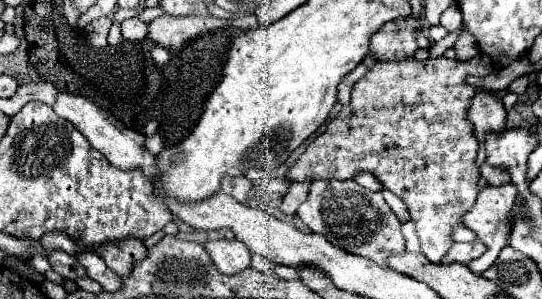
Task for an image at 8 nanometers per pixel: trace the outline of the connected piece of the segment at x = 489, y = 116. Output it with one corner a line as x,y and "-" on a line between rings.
477,88
475,96
471,98
469,108
469,120
475,126
475,136
479,142
483,142
483,132
501,132
505,124
505,108
501,98
497,98
491,92
485,92
483,88

